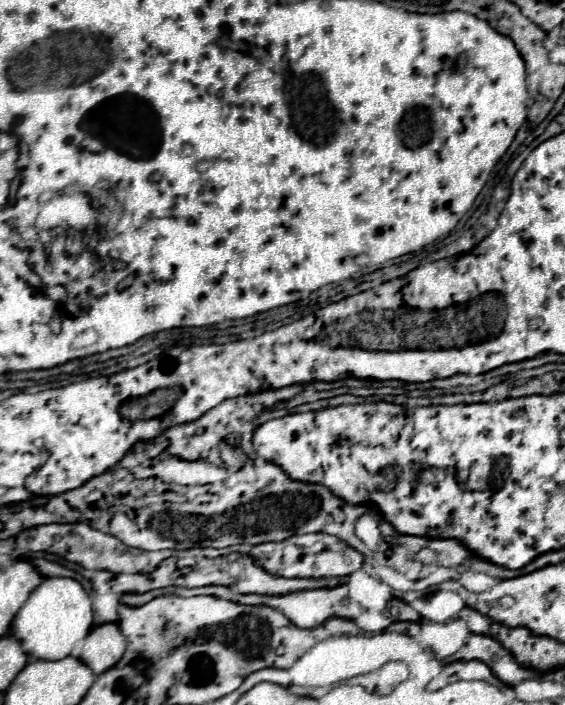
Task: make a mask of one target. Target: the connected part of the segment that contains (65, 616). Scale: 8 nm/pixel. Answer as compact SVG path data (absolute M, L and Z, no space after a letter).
M44 578L32 590L12 620L12 636L34 660L60 660L72 654L76 642L92 628L92 606L82 586L72 578Z

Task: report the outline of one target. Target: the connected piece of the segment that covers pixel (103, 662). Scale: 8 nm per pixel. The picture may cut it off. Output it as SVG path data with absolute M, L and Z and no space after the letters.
M100 624L86 636L80 660L94 674L100 674L114 668L124 652L126 638L120 634L120 630L114 624Z

